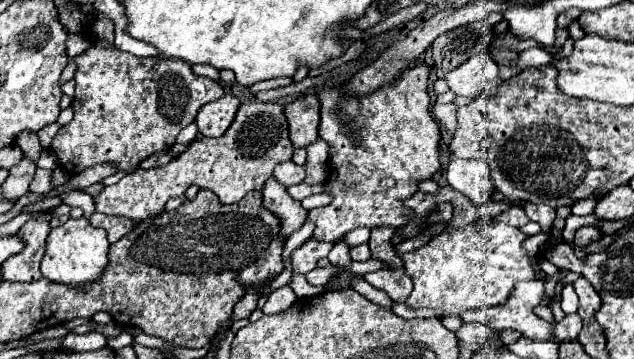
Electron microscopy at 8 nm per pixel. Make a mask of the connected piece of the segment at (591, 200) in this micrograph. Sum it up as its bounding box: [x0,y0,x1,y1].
[571,196,597,216]

